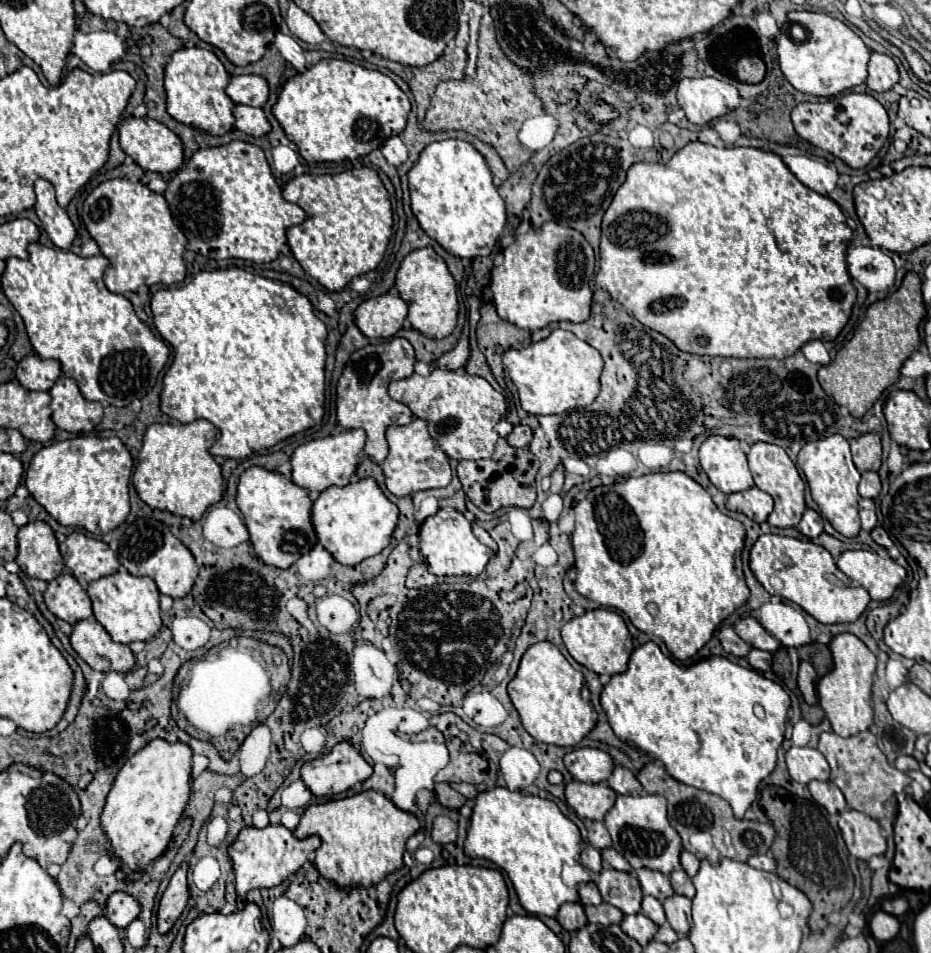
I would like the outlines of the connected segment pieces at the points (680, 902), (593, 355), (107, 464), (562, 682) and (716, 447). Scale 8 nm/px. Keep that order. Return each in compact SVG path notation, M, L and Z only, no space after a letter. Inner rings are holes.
M673 894L671 898L663 902L663 908L665 908L667 922L671 924L671 928L677 934L687 936L691 930L691 900L681 894Z
M553 330L549 338L531 344L529 348L505 352L503 366L519 390L523 410L533 416L543 416L589 406L599 394L603 358L599 350L579 340L573 332Z
M78 435L41 448L25 474L31 496L63 526L81 526L101 536L117 528L129 514L129 478L133 472L131 452L118 437Z
M545 640L527 648L515 678L507 686L507 692L519 712L523 728L537 742L555 746L577 746L597 722L593 704L581 696L583 682L583 674L567 662L557 646Z
M709 436L701 444L699 460L709 480L725 494L743 492L753 486L745 452L735 438Z

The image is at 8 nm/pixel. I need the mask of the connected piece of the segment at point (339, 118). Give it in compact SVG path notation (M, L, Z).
M335 58L321 60L307 72L289 78L283 92L279 94L277 104L273 106L277 122L285 130L287 138L297 144L299 154L307 162L343 162L367 156L371 150L381 148L387 138L397 136L405 130L409 112L411 112L411 102L407 94L389 76Z

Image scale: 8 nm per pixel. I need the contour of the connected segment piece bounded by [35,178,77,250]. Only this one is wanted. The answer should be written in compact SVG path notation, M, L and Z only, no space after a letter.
M39 178L35 182L35 194L37 194L37 202L35 202L35 212L39 216L39 220L43 222L43 228L47 230L49 238L53 240L53 244L57 248L69 248L73 238L75 238L75 226L71 222L71 218L67 216L65 208L61 208L55 200L55 190L51 186L51 182Z

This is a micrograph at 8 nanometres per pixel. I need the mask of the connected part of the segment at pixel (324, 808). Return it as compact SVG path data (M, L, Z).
M367 790L343 800L309 806L293 834L299 840L307 836L321 838L321 848L315 852L313 864L325 880L337 880L345 888L369 888L403 868L405 842L417 830L419 822L413 814L399 810L385 794Z

